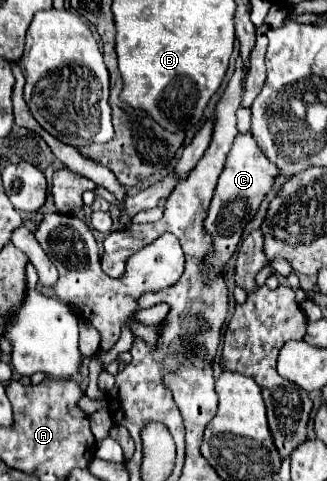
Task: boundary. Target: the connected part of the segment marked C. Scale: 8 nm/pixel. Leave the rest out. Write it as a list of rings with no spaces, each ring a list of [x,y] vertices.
[[[250,133],[238,135],[228,157],[226,157],[226,165],[218,177],[208,215],[204,219],[206,233],[214,235],[212,237],[214,239],[212,241],[214,251],[202,263],[204,267],[208,267],[208,277],[216,279],[220,275],[220,271],[224,269],[224,265],[228,263],[232,253],[236,251],[236,245],[242,237],[246,223],[254,217],[254,211],[258,209],[264,195],[270,191],[276,175],[278,175],[276,167],[272,167],[272,163],[268,163],[268,159],[264,159],[262,151],[256,147],[256,141],[252,139],[252,135]]]

